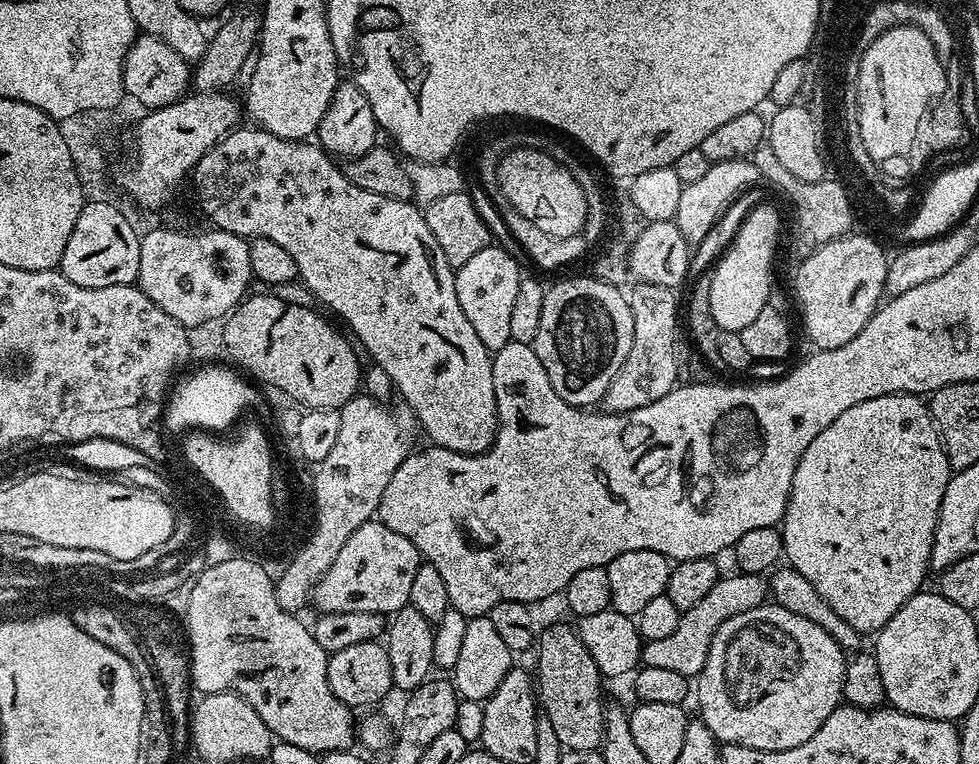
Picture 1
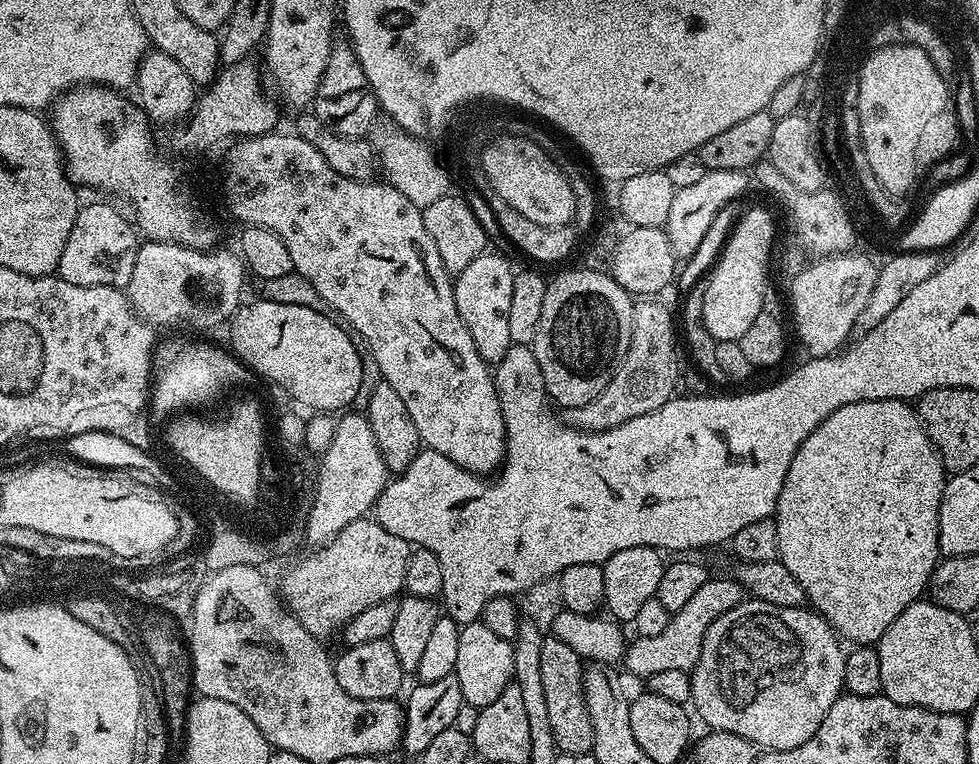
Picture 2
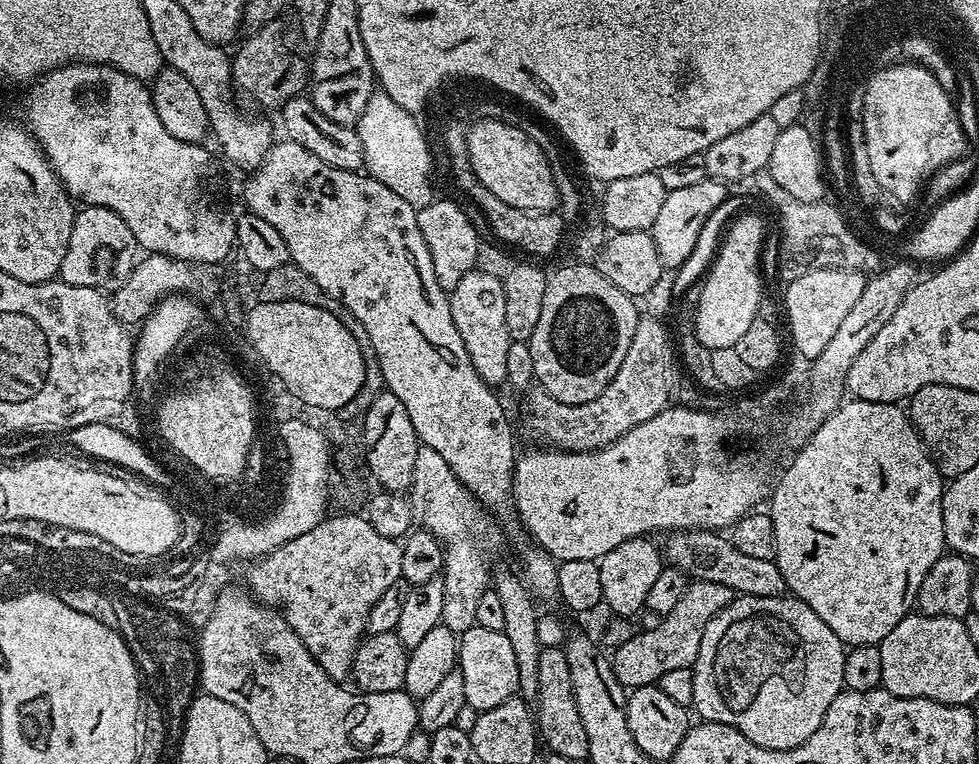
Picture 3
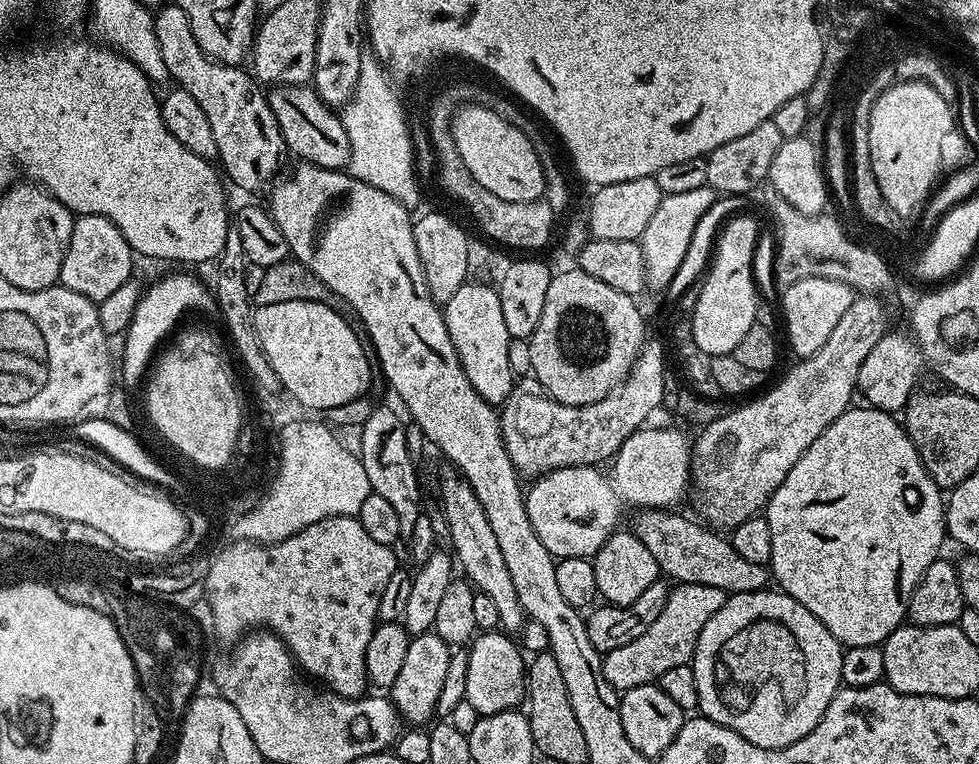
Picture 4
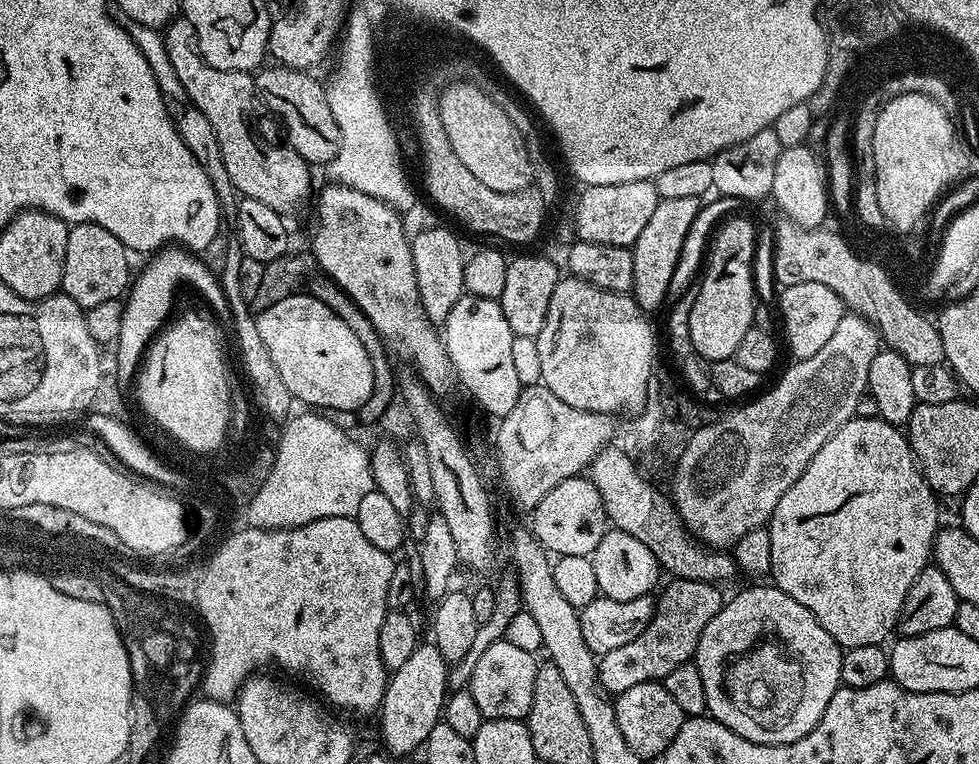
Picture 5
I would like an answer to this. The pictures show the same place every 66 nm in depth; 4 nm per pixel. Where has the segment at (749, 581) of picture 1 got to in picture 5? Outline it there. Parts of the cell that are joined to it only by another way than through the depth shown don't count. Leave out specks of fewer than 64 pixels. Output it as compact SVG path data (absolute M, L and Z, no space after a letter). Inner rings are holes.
M675 578L667 582L664 589L659 589L660 596L655 597L656 609L646 630L642 630L634 642L626 642L626 646L618 646L610 650L610 654L599 657L598 678L608 692L619 694L630 690L630 686L663 681L670 670L689 663L696 655L702 630L710 626L710 618L714 618L726 602L726 596L719 592L716 584Z

